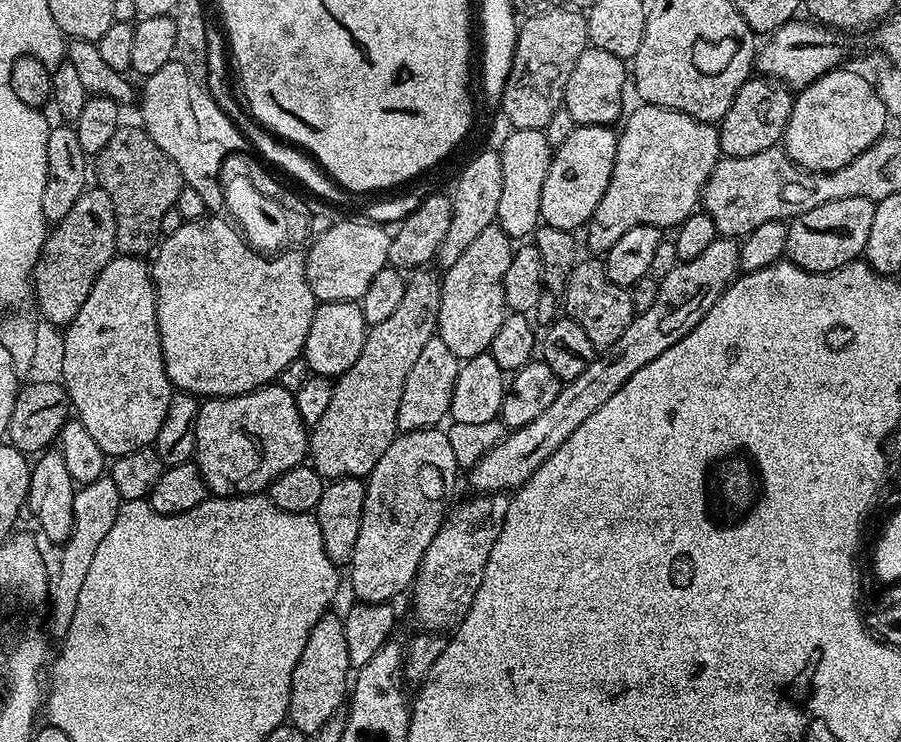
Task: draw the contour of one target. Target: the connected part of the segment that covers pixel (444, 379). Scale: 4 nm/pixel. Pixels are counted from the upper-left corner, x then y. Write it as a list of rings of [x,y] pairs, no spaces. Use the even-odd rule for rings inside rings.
[[[439,335],[430,337],[402,386],[401,401],[398,402],[397,433],[437,427],[441,423],[440,419],[449,415],[450,398],[454,394],[454,382],[458,378],[461,363],[450,350],[450,346],[440,340]]]

